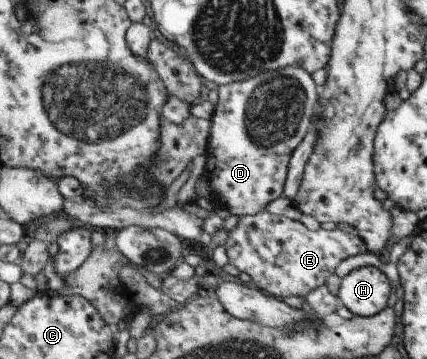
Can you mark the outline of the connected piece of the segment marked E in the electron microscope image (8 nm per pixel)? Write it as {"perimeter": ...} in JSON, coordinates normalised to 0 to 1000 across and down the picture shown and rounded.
{"perimeter":[[[628,588],[604,599],[562,607],[553,630],[536,643],[522,669],[536,733],[548,738],[585,791],[597,794],[635,825],[670,833],[679,822],[719,827],[735,805],[766,794],[766,783],[787,760],[792,738],[824,710],[857,705],[864,699],[843,657],[824,657],[796,638],[747,638],[728,643],[703,616],[689,616],[665,599],[644,599]]]}

